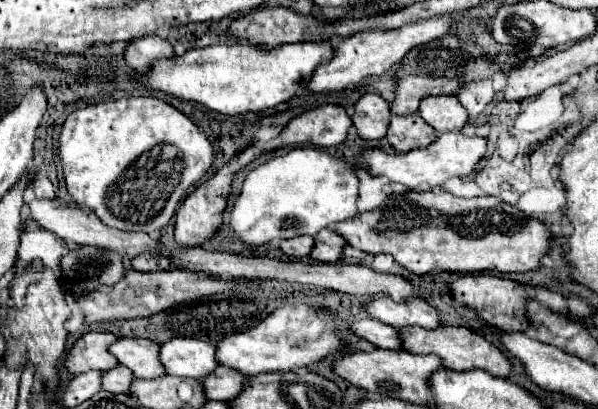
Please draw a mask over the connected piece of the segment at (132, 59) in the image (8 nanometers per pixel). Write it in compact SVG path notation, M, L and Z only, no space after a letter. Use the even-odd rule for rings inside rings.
M146 36L146 38L138 38L132 40L126 48L126 62L128 66L140 76L144 78L150 72L150 64L154 60L162 60L162 58L174 58L176 52L170 46L170 42L158 38L158 36Z

